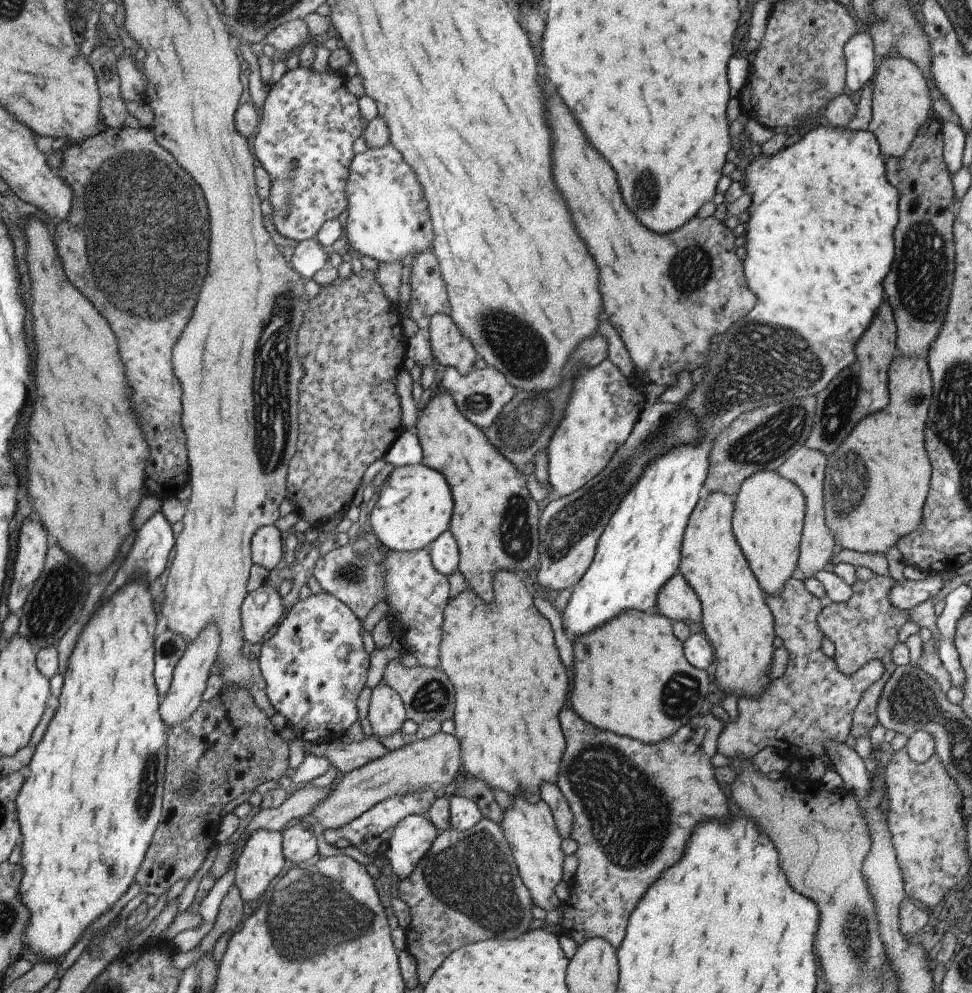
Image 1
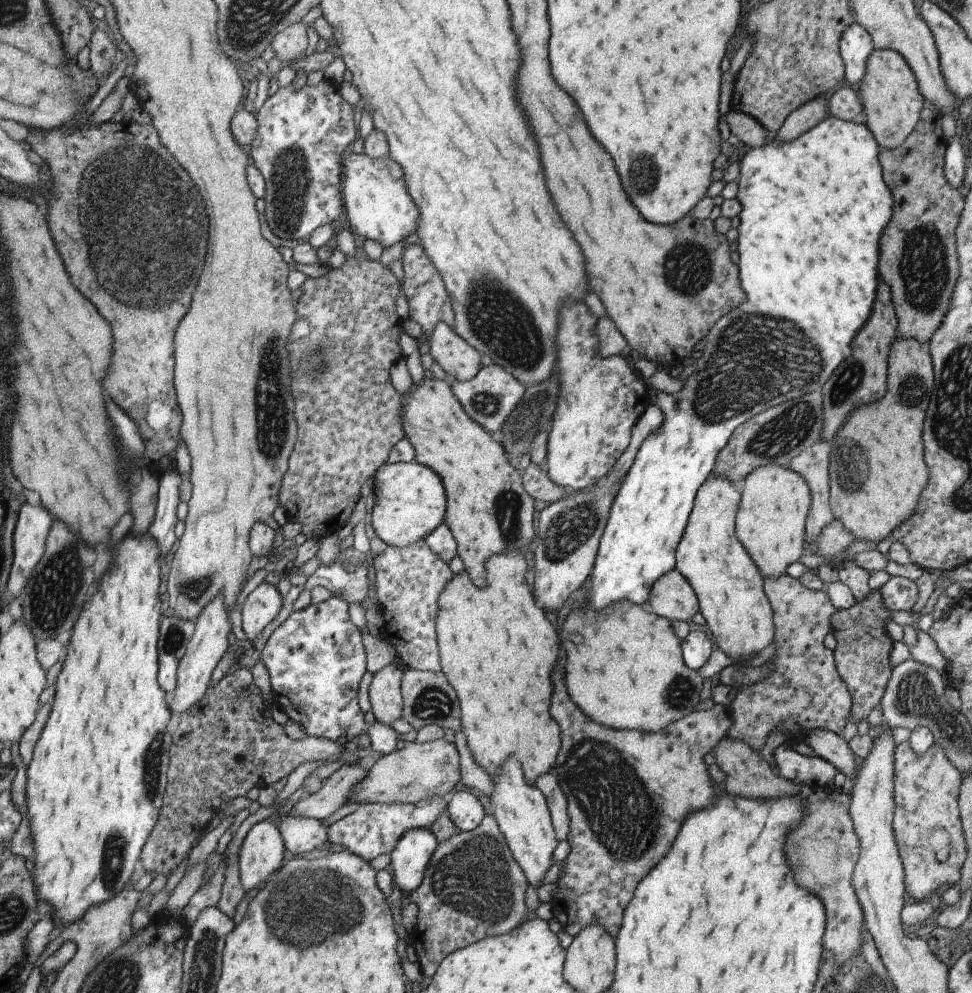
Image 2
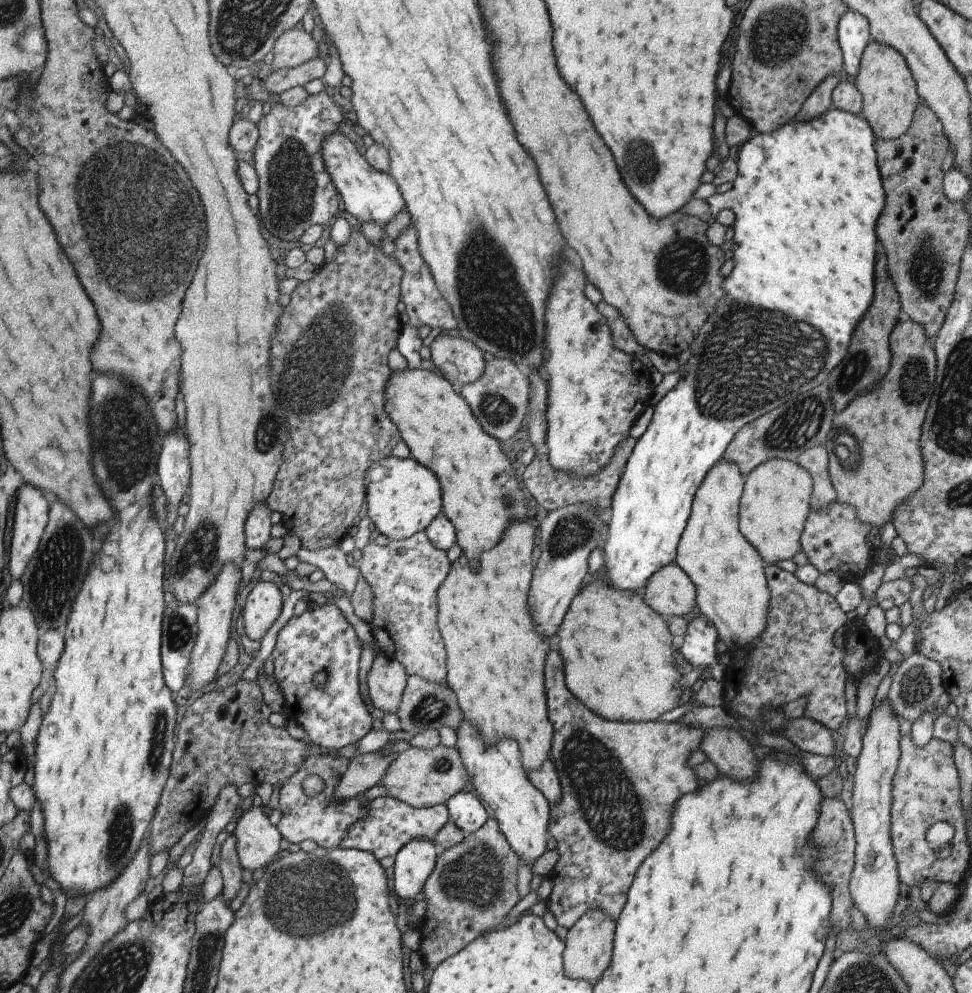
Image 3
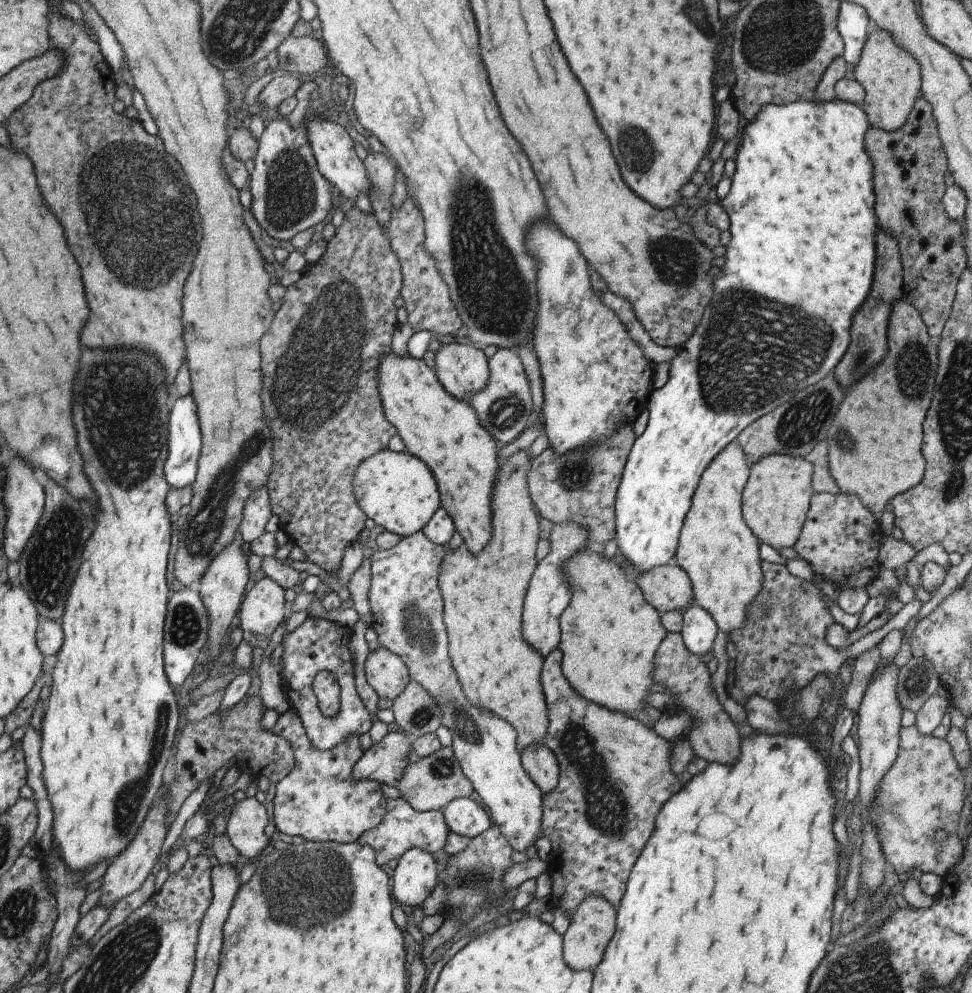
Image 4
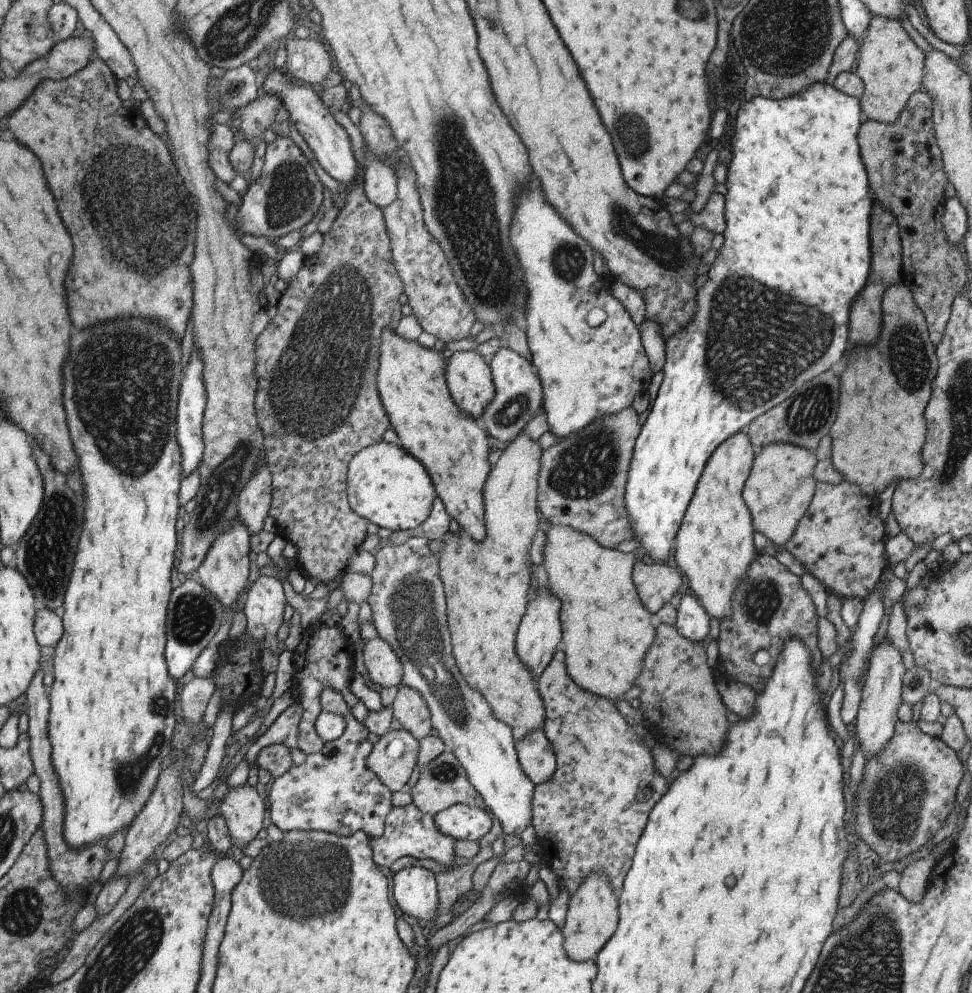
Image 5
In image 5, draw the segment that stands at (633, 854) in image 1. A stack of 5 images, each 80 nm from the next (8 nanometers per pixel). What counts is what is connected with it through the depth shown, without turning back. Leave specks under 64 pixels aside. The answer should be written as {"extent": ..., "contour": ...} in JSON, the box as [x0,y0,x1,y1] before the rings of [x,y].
{"extent":[529,650,667,896],"contour":[[[555,650],[551,662],[543,670],[543,674],[539,676],[539,680],[537,680],[537,692],[539,692],[539,698],[543,702],[543,708],[545,708],[542,729],[547,740],[551,743],[556,763],[553,774],[546,781],[534,785],[531,795],[531,820],[529,823],[533,826],[535,832],[535,844],[545,852],[545,866],[554,873],[558,887],[565,886],[567,888],[568,896],[576,889],[578,882],[580,883],[583,877],[586,877],[593,870],[603,873],[608,878],[608,881],[610,880],[610,885],[615,894],[618,895],[622,887],[622,880],[631,862],[639,834],[641,834],[641,830],[645,826],[647,814],[649,814],[651,806],[657,802],[659,794],[663,794],[663,790],[667,788],[667,782],[655,771],[650,751],[644,748],[643,744],[639,744],[638,739],[640,737],[631,732],[631,726],[625,723],[625,720],[621,717],[611,700],[605,697],[593,696],[591,692],[585,692],[585,690],[581,690],[579,686],[575,686],[571,682],[571,678],[565,672],[565,660],[563,660],[563,652],[561,650]]]}

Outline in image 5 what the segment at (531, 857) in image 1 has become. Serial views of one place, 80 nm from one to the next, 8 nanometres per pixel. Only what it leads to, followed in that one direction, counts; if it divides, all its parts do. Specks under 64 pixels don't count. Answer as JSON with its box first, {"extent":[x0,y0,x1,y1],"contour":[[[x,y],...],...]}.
{"extent":[370,537,534,835],"contour":[[[412,537],[403,544],[380,545],[374,555],[375,567],[370,575],[370,620],[375,626],[377,637],[389,644],[401,663],[400,684],[416,690],[421,695],[428,710],[431,728],[436,730],[436,736],[441,739],[445,750],[451,751],[463,767],[468,781],[481,797],[488,814],[499,820],[505,835],[518,835],[531,820],[530,804],[534,784],[520,769],[510,726],[492,717],[483,695],[475,687],[463,682],[459,670],[453,664],[450,636],[445,628],[444,588],[438,575],[438,560],[436,555],[429,551],[428,544],[424,537]]]}

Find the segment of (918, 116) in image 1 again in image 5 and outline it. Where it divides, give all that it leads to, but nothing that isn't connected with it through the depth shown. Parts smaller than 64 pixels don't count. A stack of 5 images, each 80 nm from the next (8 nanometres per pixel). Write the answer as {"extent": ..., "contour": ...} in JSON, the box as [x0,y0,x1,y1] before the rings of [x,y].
{"extent":[853,15,926,123],"contour":[[[873,15],[864,32],[853,71],[861,79],[863,92],[858,98],[863,118],[892,123],[907,102],[907,97],[921,89],[926,56],[909,37],[899,21]]]}

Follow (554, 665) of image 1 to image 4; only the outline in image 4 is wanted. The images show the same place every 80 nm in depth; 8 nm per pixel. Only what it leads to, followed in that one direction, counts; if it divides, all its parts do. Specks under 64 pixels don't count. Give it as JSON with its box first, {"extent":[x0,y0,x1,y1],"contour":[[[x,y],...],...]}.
{"extent":[438,449,547,754],"contour":[[[522,449],[499,462],[490,494],[492,533],[488,544],[475,556],[463,543],[455,549],[448,547],[448,544],[441,546],[444,555],[438,574],[442,619],[449,640],[449,658],[455,668],[457,680],[470,704],[491,711],[494,717],[505,718],[505,722],[513,726],[513,730],[517,732],[516,746],[519,754],[525,746],[541,742],[547,730],[545,700],[539,686],[541,658],[537,656],[537,652],[533,652],[521,642],[519,634],[524,596],[536,567],[535,545],[538,537],[542,536],[543,529],[543,523],[531,508],[532,502],[528,493],[527,475],[530,460],[527,449]]]}

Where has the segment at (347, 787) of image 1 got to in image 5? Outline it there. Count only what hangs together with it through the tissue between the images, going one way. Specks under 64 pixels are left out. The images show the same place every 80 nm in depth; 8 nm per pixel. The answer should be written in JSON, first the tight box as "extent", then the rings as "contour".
{"extent":[408,750,477,815],"contour":[[[444,750],[436,759],[421,768],[415,786],[408,793],[411,795],[411,804],[422,813],[434,815],[436,812],[460,804],[475,807],[477,791],[466,777],[463,767],[456,761],[451,751]]]}

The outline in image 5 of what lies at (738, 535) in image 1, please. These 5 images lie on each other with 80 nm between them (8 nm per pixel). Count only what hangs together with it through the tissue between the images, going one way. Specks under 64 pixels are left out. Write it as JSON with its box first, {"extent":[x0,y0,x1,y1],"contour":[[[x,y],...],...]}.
{"extent":[742,443,816,545],"contour":[[[769,443],[756,451],[744,480],[742,499],[748,508],[752,526],[765,534],[771,543],[782,545],[807,510],[816,485],[812,475],[815,463],[814,450],[791,443]]]}

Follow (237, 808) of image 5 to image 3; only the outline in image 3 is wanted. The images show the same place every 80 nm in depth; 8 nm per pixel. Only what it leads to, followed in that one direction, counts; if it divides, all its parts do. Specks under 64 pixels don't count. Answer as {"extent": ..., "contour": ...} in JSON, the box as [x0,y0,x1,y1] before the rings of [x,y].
{"extent":[231,805,280,878],"contour":[[[250,805],[239,816],[231,833],[236,840],[236,853],[242,868],[251,870],[254,878],[279,851],[280,834],[271,825],[261,806]]]}

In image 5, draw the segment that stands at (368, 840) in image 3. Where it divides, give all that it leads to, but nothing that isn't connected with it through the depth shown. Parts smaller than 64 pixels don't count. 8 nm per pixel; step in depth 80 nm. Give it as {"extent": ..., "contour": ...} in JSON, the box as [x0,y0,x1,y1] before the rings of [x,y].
{"extent":[369,804,457,869],"contour":[[[412,804],[402,807],[392,807],[387,813],[382,828],[382,833],[377,838],[369,839],[369,846],[372,850],[372,859],[377,866],[389,868],[395,860],[403,856],[411,856],[415,860],[433,860],[447,869],[457,866],[453,863],[456,854],[453,850],[453,840],[438,831],[434,825],[433,815],[422,813]]]}

